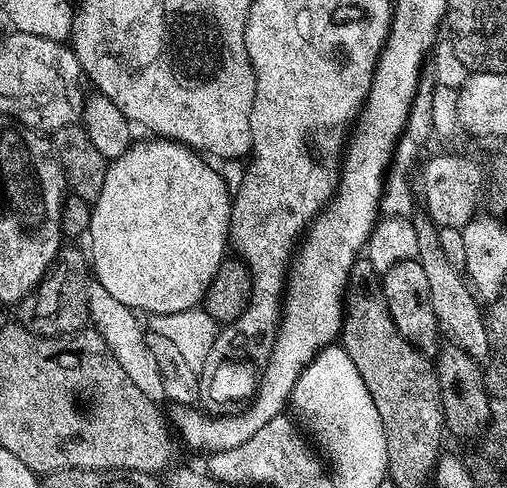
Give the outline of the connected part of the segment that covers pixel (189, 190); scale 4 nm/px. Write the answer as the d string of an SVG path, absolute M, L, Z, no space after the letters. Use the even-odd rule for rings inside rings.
M150 137L147 143L131 142L130 148L119 159L113 160L107 166L104 189L100 189L100 197L92 204L90 212L88 259L92 264L92 275L96 282L103 286L108 293L116 297L116 300L133 308L135 312L142 313L142 311L147 311L146 315L151 317L153 315L193 311L201 304L212 277L216 277L216 269L220 269L223 258L228 251L232 191L231 188L226 188L226 183L222 180L221 173L213 165L215 166L213 162L207 161L194 148L188 147L184 143L176 143L174 140L165 137Z

